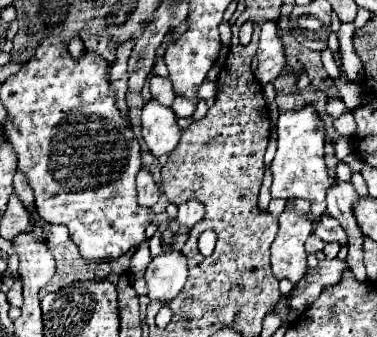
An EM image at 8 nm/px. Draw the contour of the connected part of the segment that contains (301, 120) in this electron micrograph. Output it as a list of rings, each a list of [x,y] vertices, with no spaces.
[[[306,105],[300,111],[280,113],[278,117],[278,151],[272,161],[272,187],[270,195],[278,199],[302,197],[312,203],[313,221],[326,215],[326,193],[336,185],[336,177],[328,175],[328,167],[324,163],[324,121],[318,117],[312,105]]]

